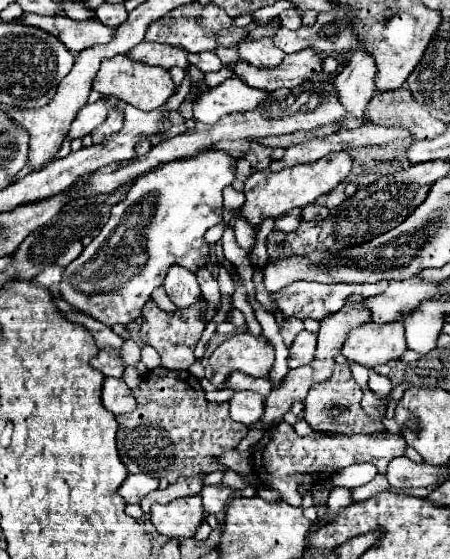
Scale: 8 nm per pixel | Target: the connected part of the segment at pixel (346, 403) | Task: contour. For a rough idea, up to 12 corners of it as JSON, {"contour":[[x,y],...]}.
{"contour":[[349,362],[305,398],[311,428],[385,432],[361,408]]}

